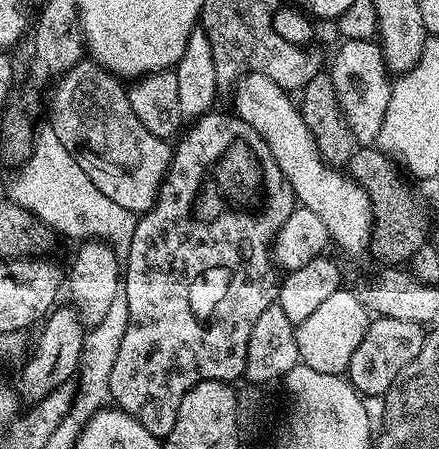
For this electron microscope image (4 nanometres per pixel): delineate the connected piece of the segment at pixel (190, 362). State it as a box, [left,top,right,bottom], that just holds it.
[109,110,295,431]

